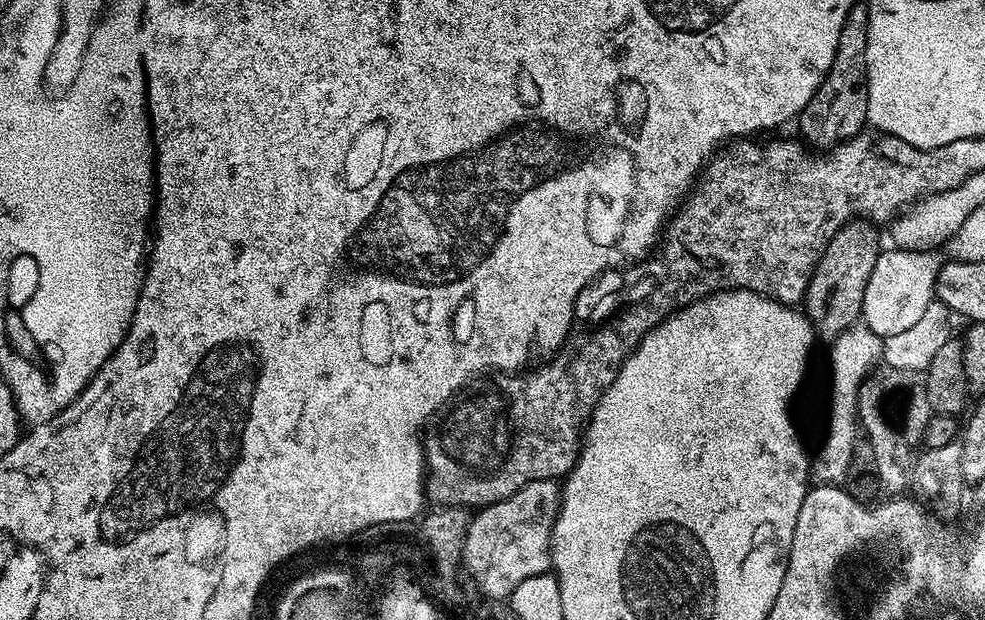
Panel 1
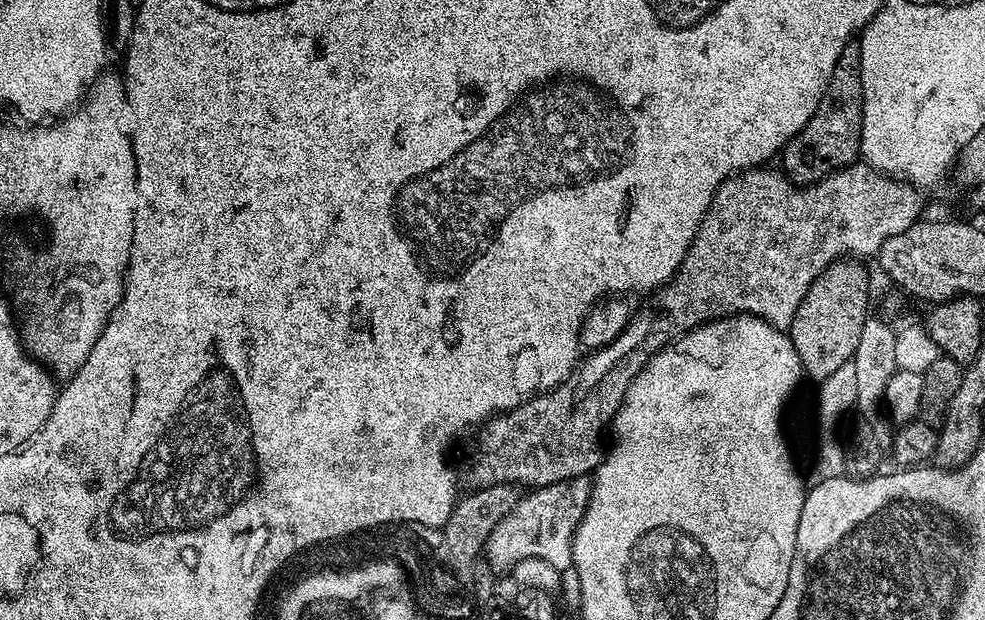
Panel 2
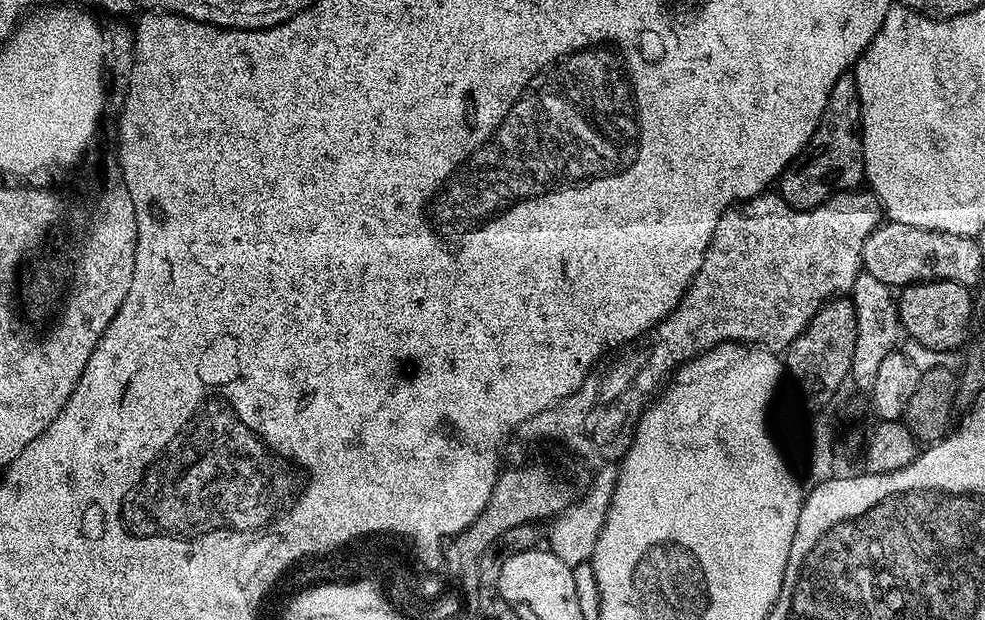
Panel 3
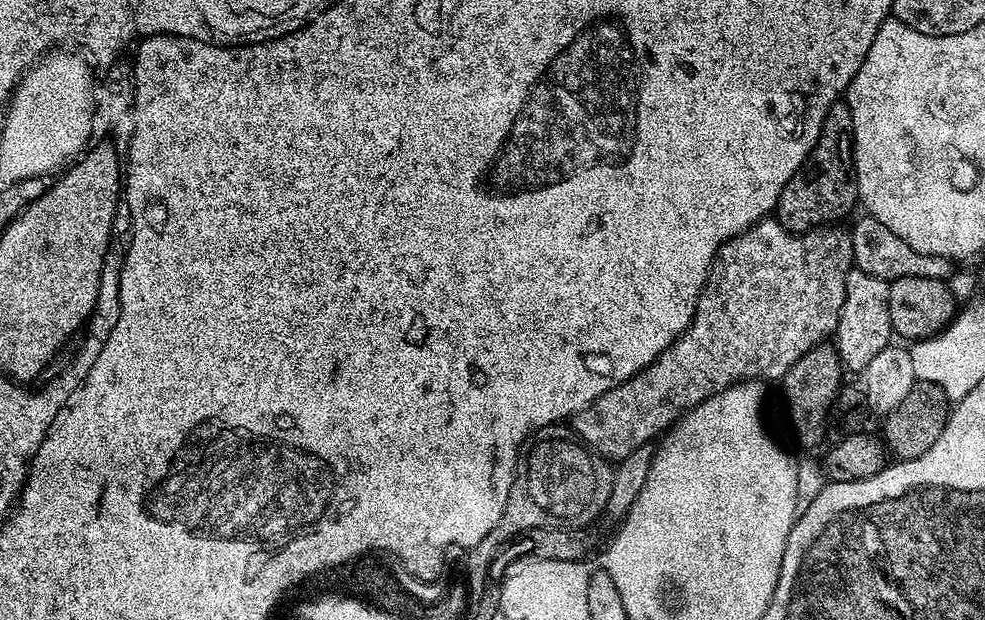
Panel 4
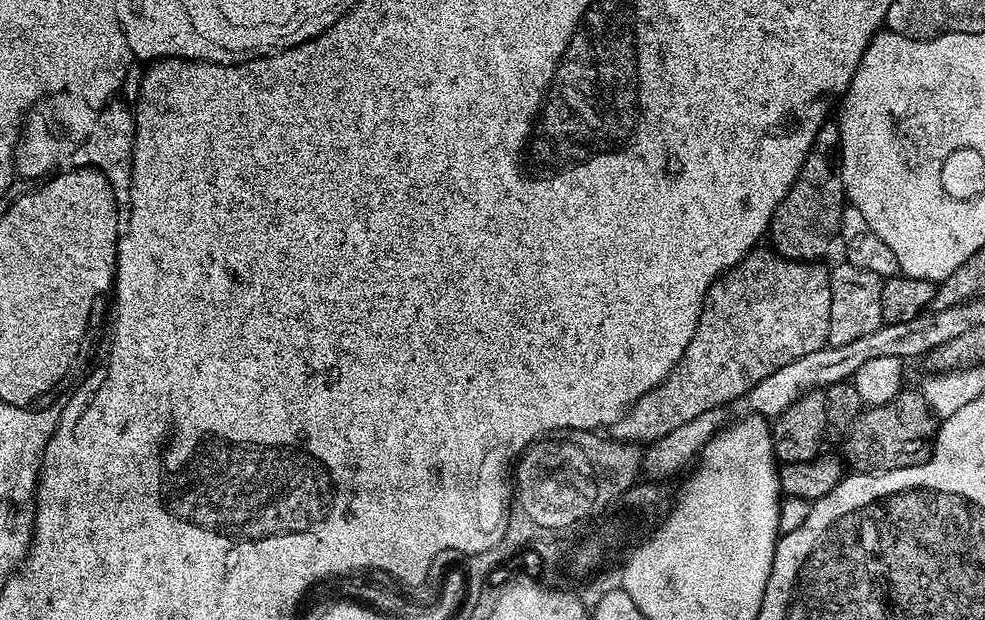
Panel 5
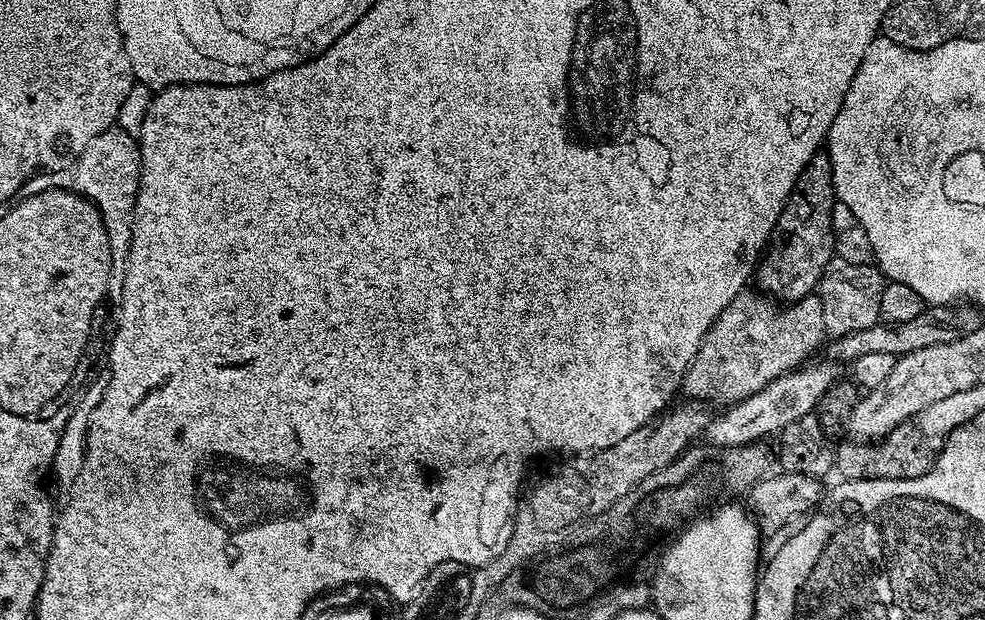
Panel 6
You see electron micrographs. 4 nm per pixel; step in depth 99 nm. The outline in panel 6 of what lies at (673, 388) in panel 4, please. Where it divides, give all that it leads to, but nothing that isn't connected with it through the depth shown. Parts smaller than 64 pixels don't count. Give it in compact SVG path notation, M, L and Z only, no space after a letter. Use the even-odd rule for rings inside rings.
M745 290L736 296L734 302L730 302L730 306L726 306L726 310L722 310L722 314L712 323L694 362L688 367L682 385L683 395L688 395L685 397L689 401L707 402L709 405L735 404L737 400L745 400L750 394L762 390L771 380L777 380L811 361L815 357L812 355L819 350L820 343L822 348L828 336L819 295L813 294L789 303L781 307L784 308L781 312L776 312L776 308L777 301L756 290Z

